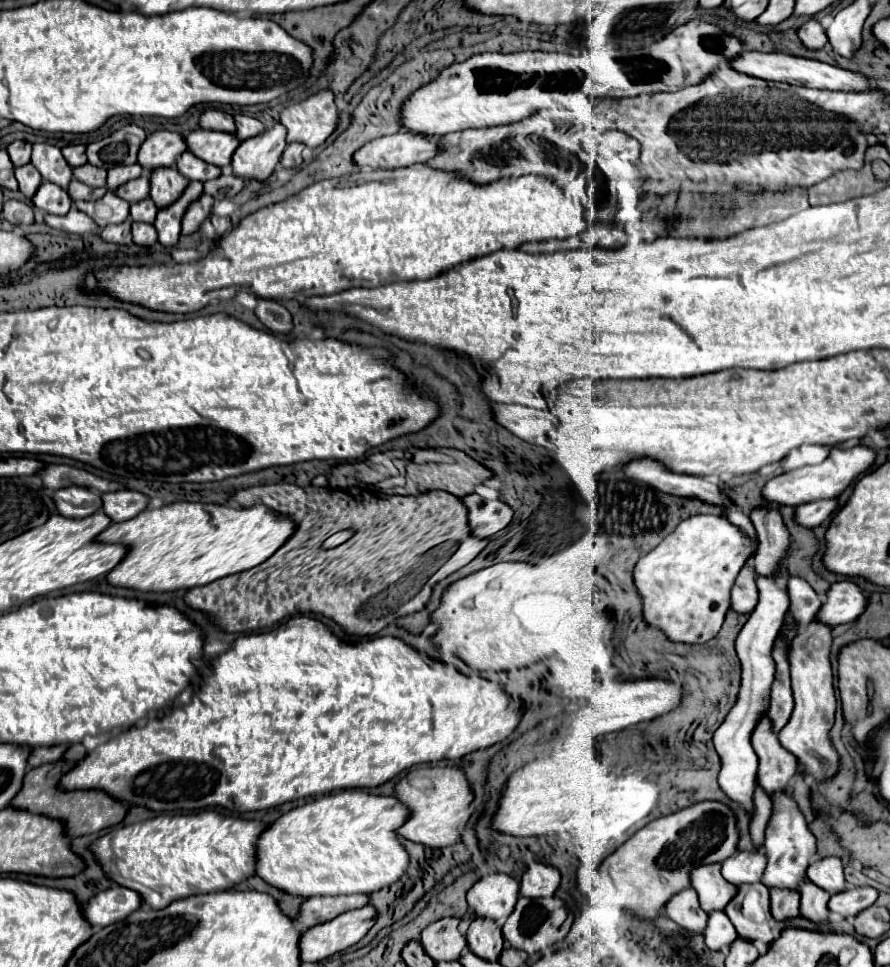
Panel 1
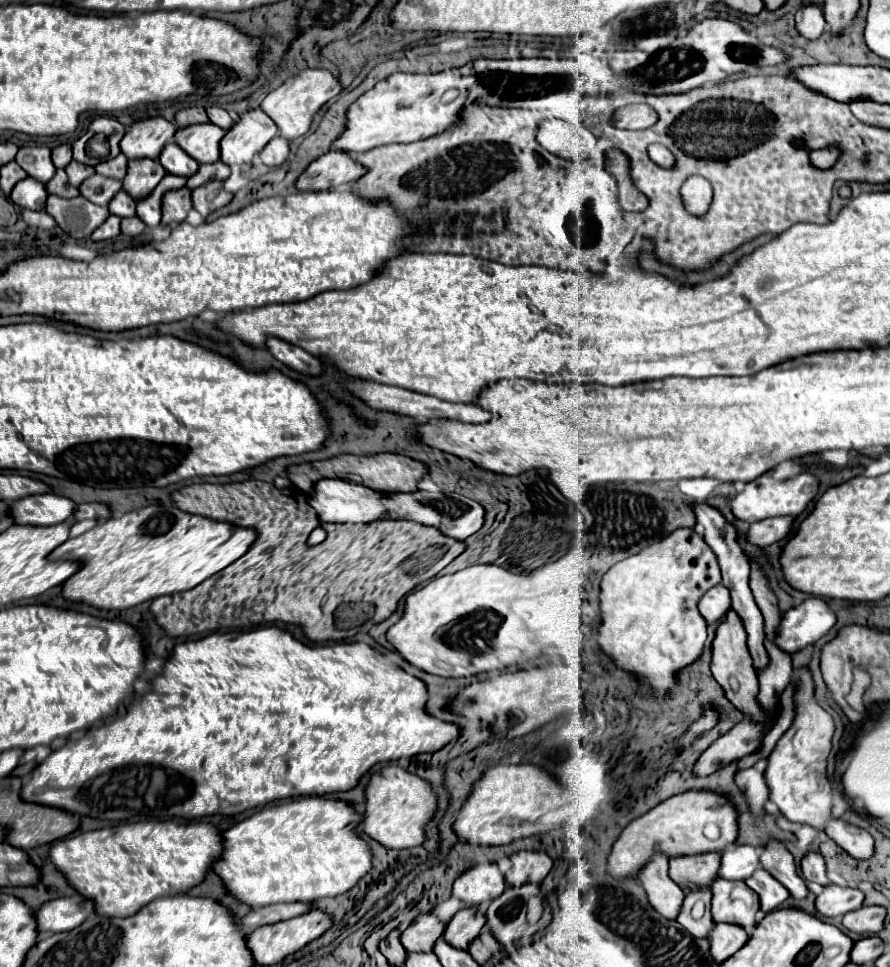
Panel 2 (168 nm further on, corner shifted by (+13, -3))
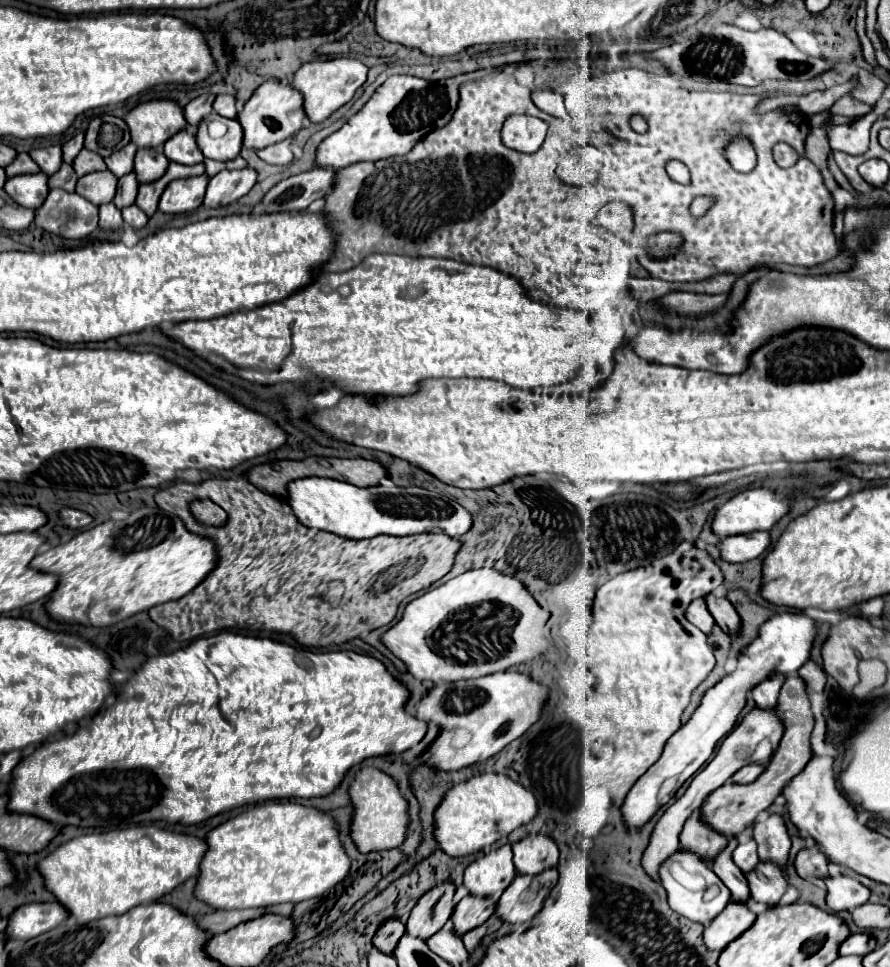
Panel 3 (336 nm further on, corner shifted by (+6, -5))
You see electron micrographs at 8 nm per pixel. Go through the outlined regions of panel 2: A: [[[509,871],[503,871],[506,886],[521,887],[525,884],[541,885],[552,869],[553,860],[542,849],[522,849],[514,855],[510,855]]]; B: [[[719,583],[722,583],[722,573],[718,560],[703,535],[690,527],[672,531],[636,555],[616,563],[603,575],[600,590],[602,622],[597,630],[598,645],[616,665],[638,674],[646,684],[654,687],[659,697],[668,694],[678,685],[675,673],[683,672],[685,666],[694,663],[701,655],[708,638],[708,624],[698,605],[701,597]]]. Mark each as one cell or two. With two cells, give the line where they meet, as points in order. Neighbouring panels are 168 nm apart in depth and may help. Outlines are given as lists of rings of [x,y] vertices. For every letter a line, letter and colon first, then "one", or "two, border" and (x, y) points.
A: one
B: one

